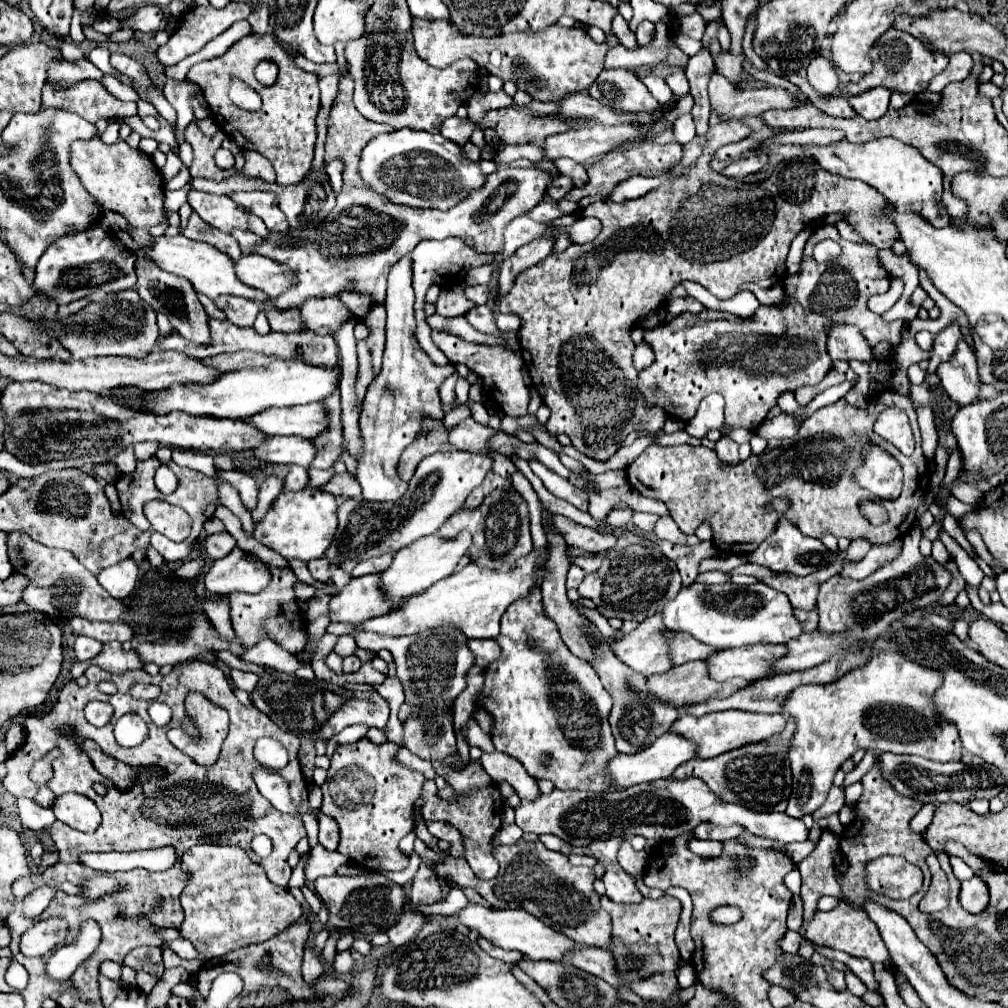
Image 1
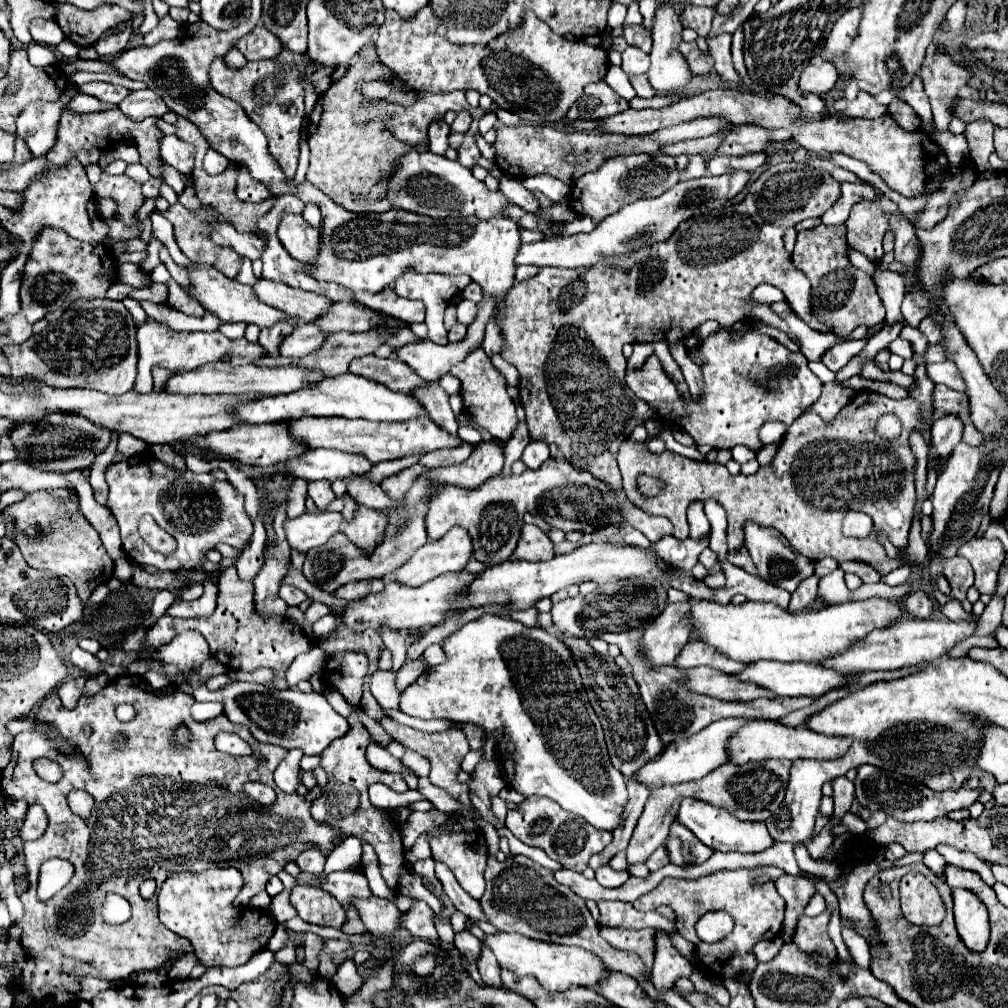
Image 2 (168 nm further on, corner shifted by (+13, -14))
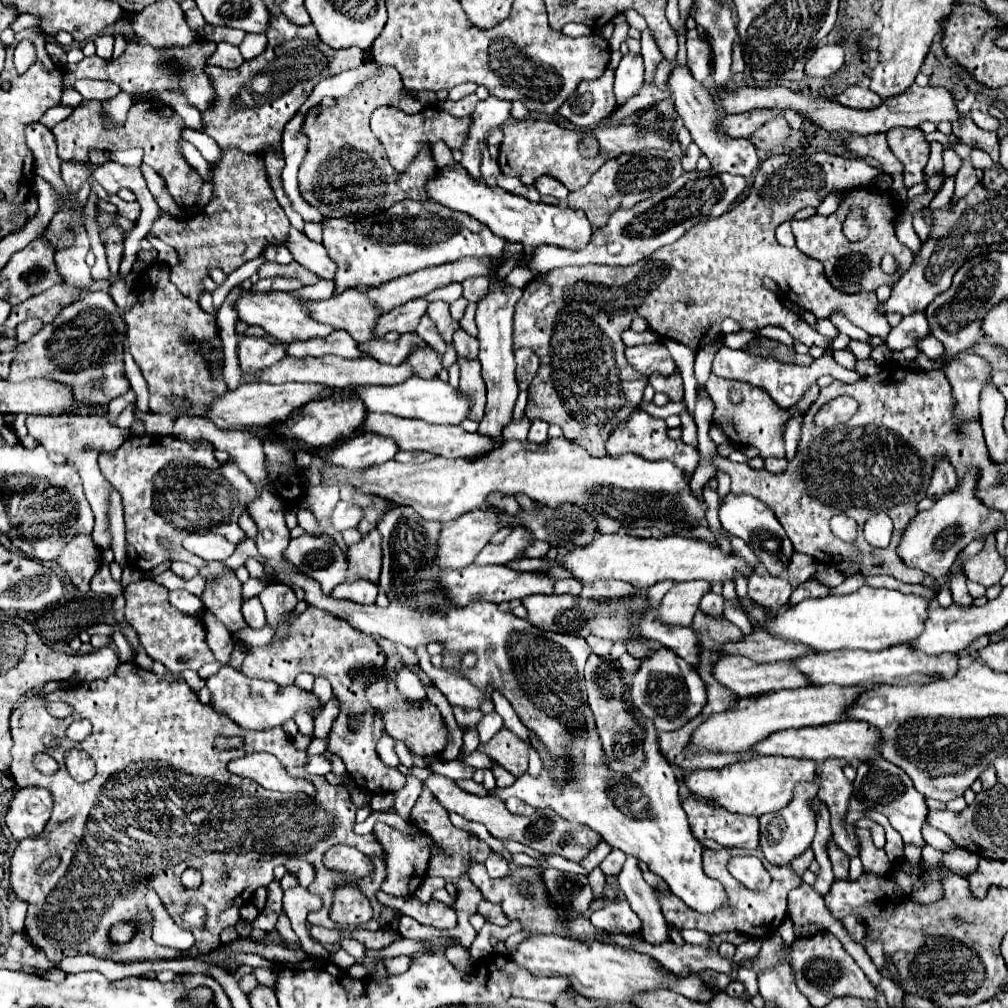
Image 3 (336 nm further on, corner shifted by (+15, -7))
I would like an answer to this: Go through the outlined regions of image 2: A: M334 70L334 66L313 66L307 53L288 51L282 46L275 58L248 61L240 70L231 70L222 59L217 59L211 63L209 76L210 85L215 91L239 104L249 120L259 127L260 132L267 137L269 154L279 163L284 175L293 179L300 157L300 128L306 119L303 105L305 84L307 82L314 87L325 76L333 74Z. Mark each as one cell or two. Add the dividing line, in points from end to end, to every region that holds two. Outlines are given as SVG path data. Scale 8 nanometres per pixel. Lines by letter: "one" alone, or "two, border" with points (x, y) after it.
A: one

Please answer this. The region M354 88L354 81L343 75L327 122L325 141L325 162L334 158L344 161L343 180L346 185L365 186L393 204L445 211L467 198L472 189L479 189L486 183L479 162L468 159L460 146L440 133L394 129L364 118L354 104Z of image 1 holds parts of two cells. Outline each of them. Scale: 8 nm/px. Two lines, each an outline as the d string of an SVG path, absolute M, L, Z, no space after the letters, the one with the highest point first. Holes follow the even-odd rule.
M343 75L339 84L339 93L336 97L336 102L332 106L331 118L327 122L327 137L325 141L325 162L329 163L334 158L341 158L344 161L343 180L346 185L363 187L362 179L358 173L359 158L362 149L372 138L378 134L391 132L394 128L387 126L387 124L374 123L367 120L358 112L353 101L353 91L355 85L354 81Z
M409 128L395 129L378 134L362 149L358 173L363 185L389 202L421 210L448 210L468 197L472 189L479 189L486 183L486 175L480 171L478 161L472 161L452 140L440 133L424 132Z

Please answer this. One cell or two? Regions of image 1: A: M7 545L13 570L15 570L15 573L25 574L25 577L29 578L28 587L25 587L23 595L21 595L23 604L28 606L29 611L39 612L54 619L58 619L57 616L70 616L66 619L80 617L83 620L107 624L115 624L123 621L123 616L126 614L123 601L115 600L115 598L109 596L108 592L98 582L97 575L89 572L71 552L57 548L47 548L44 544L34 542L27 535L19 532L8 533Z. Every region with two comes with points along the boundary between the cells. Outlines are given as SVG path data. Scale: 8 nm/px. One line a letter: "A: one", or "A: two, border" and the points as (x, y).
A: one

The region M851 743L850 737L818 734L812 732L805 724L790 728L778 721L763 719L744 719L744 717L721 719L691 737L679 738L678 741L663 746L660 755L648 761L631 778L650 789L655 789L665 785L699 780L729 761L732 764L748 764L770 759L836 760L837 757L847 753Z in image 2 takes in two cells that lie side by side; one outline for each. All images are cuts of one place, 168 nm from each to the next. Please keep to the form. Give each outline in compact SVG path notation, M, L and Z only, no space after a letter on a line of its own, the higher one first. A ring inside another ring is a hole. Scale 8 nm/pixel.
M744 717L716 720L715 723L709 724L707 728L703 728L703 731L696 732L691 737L679 738L678 741L672 741L671 744L663 746L660 755L648 761L631 778L650 789L699 780L730 761L729 740L744 725L754 721L754 719L744 719Z
M756 719L750 724L744 725L728 743L730 751L730 761L732 764L748 764L754 761L785 759L795 760L836 760L837 757L844 756L851 746L850 737L833 737L812 732L806 725L799 725L790 728L783 726L778 721L766 721Z

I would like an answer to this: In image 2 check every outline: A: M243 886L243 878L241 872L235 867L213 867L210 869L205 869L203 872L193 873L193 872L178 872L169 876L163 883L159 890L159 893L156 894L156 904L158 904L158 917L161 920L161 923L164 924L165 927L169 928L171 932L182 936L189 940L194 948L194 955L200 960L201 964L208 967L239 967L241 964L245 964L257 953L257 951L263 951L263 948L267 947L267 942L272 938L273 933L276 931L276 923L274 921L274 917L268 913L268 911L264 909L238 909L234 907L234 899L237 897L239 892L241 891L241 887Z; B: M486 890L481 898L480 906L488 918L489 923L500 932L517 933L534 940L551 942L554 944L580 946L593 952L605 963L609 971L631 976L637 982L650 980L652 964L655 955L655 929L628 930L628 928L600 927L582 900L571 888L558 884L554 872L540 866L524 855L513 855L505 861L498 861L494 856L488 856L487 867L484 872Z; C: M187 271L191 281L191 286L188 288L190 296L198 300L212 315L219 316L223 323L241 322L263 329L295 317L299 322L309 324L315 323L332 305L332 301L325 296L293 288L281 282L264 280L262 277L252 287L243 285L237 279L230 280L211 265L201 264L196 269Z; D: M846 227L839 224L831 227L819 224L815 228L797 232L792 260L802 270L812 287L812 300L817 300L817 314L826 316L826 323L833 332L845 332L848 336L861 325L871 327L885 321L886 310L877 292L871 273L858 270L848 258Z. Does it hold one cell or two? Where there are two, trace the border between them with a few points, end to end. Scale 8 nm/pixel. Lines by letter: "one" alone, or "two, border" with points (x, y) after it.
A: one
B: two, border (600, 927), (599, 934), (612, 947), (632, 951), (649, 970)
C: two, border (252, 287), (254, 293), (264, 303), (276, 307), (289, 317)
D: one

